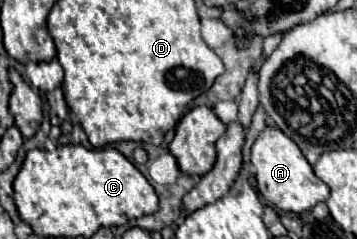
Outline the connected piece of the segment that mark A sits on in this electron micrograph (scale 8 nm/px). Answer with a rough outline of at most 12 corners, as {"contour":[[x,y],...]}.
{"contour":[[264,128],[250,150],[262,198],[308,212],[330,196],[300,148]]}

